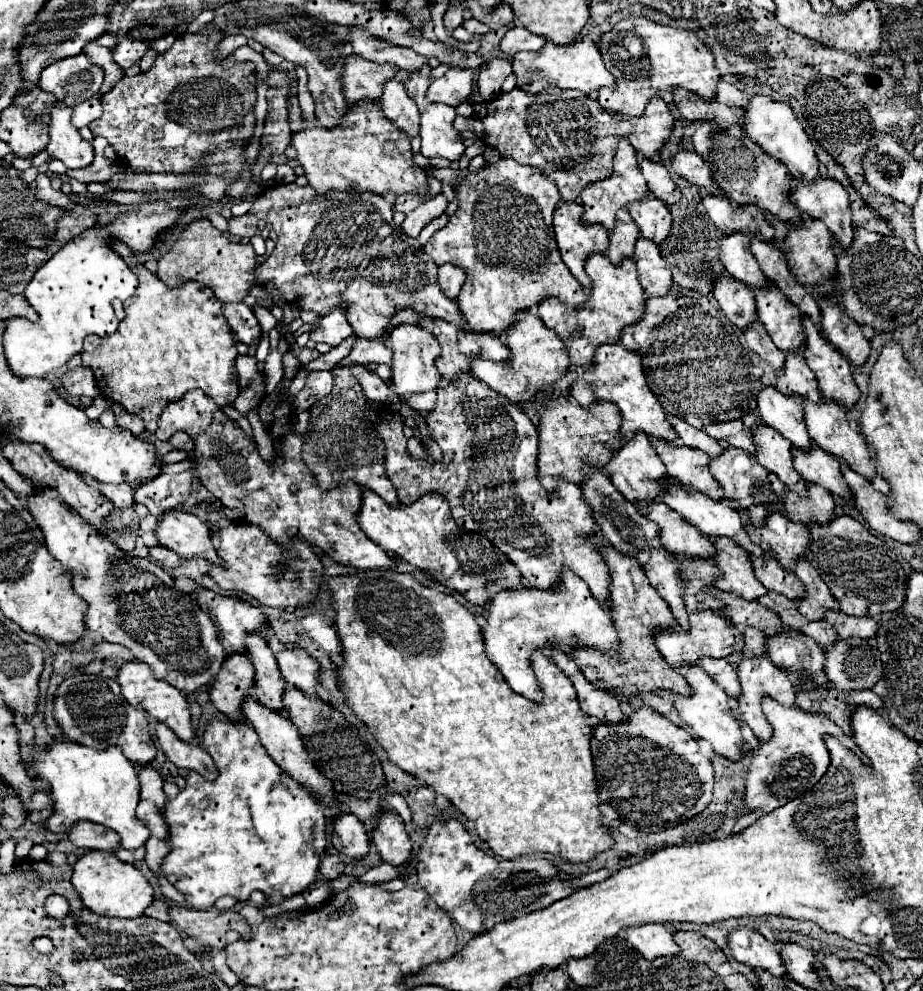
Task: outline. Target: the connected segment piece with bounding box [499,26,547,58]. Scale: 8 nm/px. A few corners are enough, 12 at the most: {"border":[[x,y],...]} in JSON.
{"border":[[513,26],[499,48],[509,58],[537,52],[547,40],[523,26]]}

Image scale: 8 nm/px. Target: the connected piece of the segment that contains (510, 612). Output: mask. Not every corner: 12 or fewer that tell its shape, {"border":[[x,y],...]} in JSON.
{"border":[[569,568],[553,588],[501,590],[487,658],[541,700],[529,652],[549,642],[617,654],[609,612]]}

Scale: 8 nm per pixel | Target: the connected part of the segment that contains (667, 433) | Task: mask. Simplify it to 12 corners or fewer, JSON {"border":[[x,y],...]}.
{"border":[[601,344],[571,384],[589,406],[611,400],[621,436],[677,434],[645,384],[641,356]]}

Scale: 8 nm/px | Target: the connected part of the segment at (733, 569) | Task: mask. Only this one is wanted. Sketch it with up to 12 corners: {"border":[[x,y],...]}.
{"border":[[711,538],[723,574],[713,584],[745,600],[767,588],[753,576],[747,552],[733,540]]}

